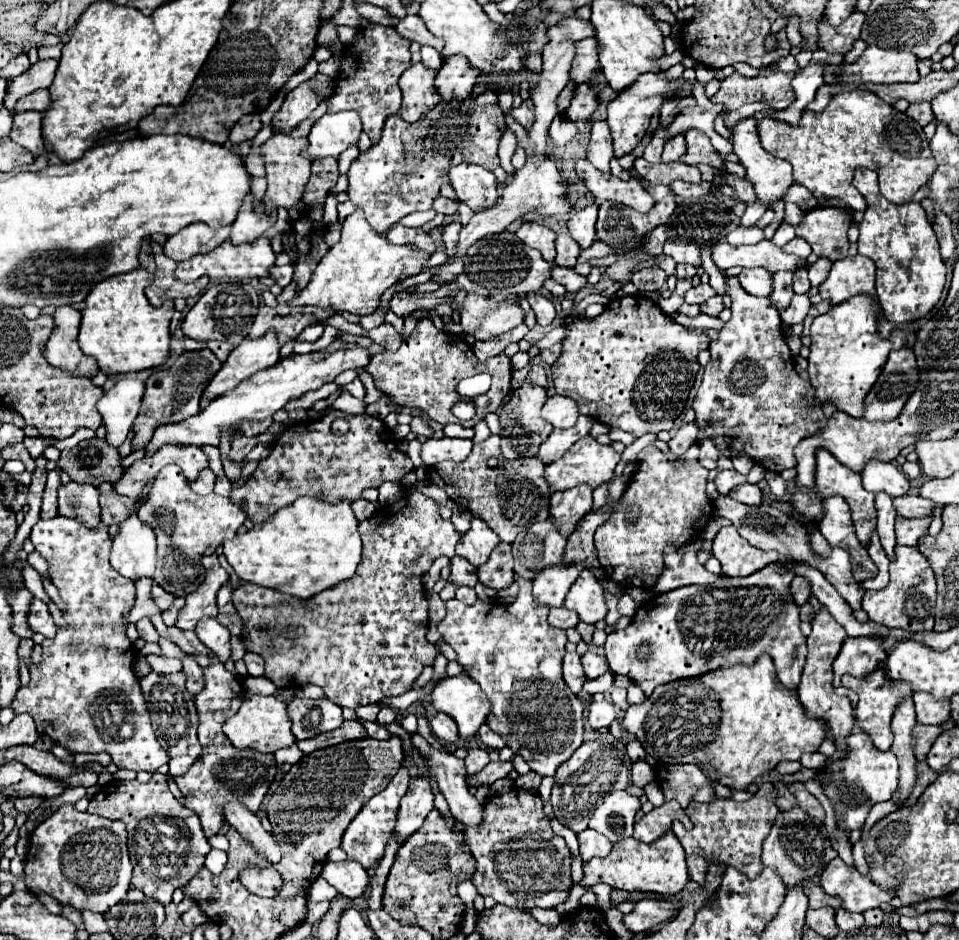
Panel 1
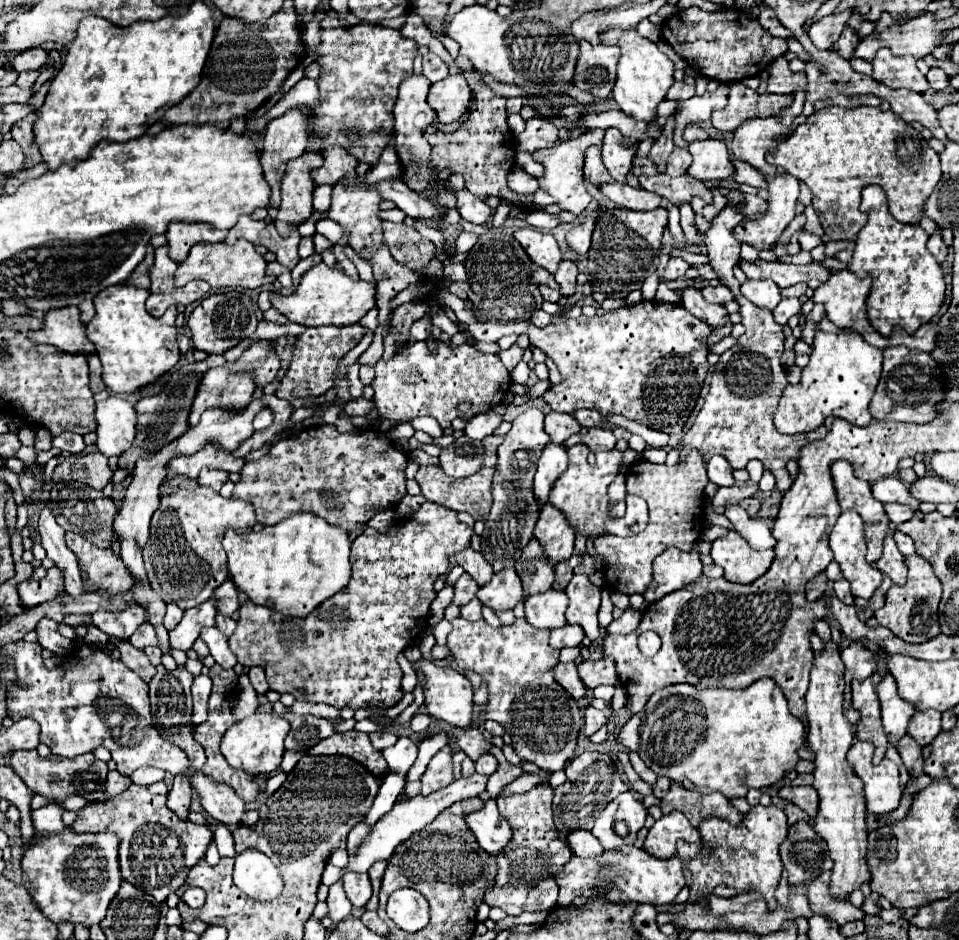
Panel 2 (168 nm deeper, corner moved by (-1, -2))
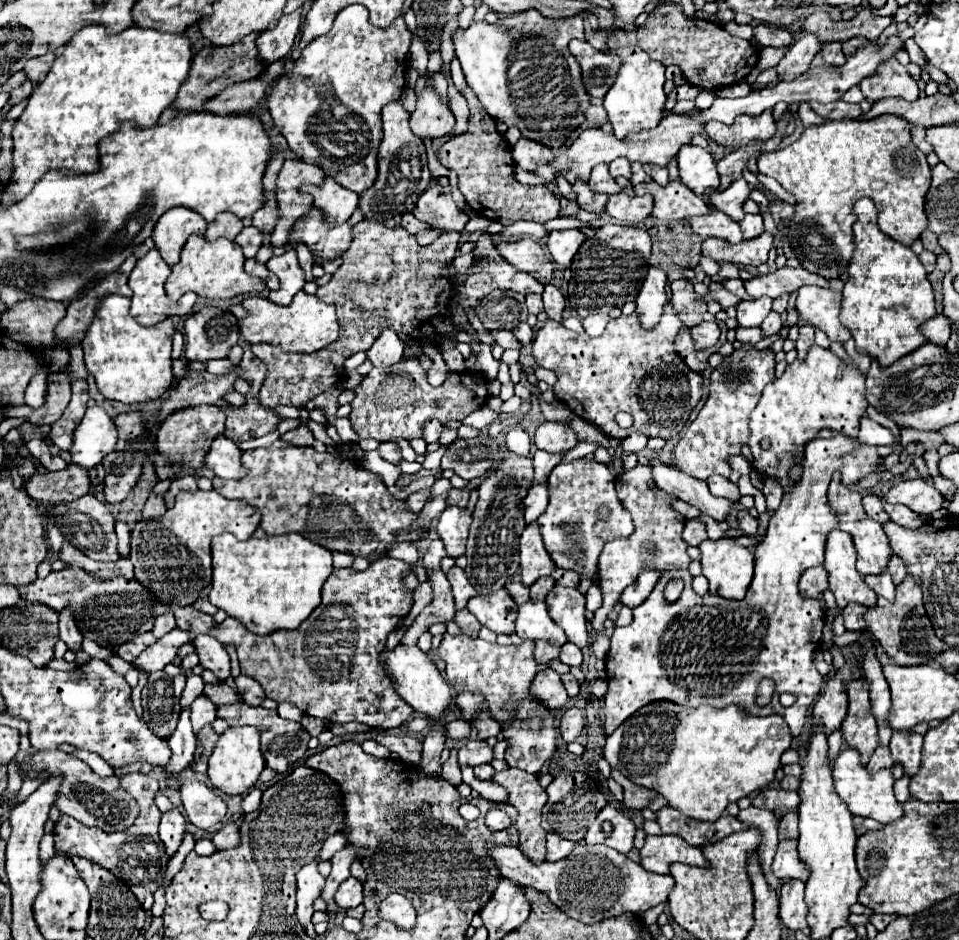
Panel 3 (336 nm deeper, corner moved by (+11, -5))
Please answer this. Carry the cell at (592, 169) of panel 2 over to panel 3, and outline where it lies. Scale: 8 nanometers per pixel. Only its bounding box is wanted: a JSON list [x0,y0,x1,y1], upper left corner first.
[572,181,608,213]

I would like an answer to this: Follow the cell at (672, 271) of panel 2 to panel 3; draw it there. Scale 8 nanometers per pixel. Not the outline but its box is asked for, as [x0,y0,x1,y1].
[636,267,668,329]

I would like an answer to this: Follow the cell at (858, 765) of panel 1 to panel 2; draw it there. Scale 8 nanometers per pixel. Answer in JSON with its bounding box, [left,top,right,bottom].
[848,740,904,814]

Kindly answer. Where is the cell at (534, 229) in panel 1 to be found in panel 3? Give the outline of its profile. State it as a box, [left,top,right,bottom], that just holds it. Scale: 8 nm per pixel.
[496,239,552,283]

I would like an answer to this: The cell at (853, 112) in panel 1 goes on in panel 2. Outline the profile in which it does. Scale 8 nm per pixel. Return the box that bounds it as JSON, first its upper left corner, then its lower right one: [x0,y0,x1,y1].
[766,106,942,240]

